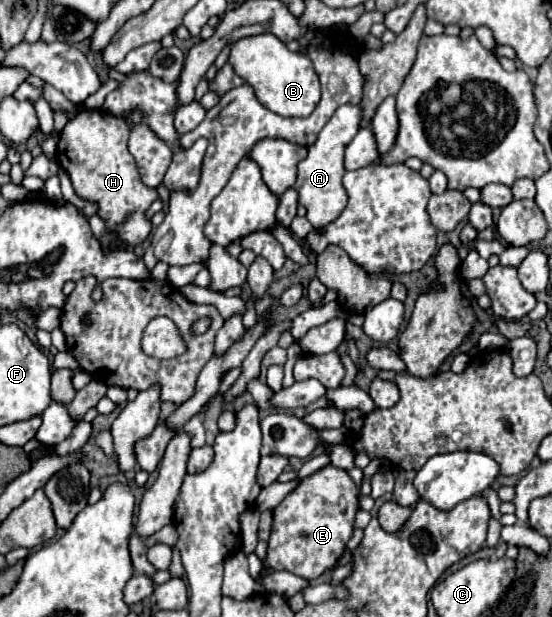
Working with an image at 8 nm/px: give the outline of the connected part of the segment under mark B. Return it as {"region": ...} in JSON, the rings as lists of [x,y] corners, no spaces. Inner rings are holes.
{"region":[[[271,33],[239,39],[231,45],[229,65],[255,89],[257,99],[271,111],[283,117],[307,117],[313,113],[321,99],[319,77],[313,71],[313,63],[305,53],[293,53],[283,41]]]}

